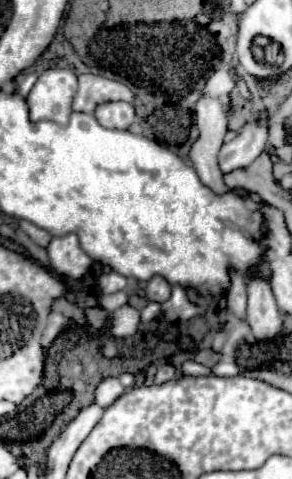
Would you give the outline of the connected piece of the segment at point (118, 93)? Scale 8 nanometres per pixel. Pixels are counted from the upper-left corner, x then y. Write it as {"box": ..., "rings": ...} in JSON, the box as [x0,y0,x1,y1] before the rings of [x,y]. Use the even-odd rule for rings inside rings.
{"box":[73,75,133,113],"rings":[[[81,75],[73,111],[93,113],[95,107],[105,101],[133,101],[133,91],[125,83],[101,75]]]}

